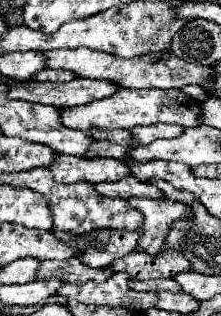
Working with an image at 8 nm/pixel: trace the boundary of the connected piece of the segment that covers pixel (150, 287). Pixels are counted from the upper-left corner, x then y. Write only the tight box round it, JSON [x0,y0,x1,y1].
[130,279,182,293]

